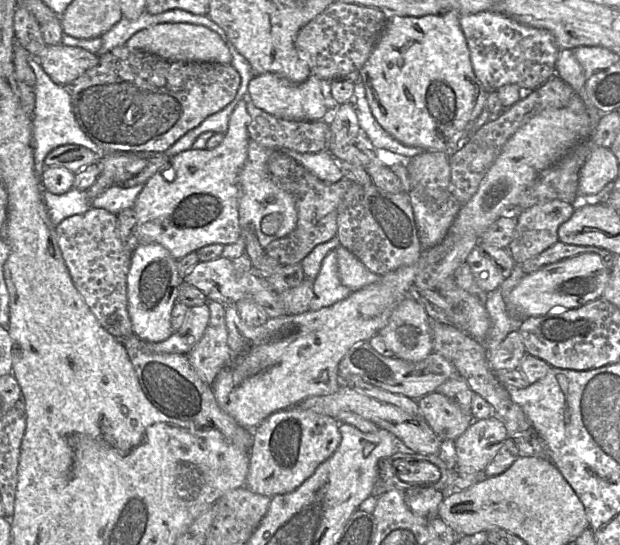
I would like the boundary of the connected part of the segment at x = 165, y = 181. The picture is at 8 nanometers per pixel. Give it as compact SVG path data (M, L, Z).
M243 98L234 108L224 133L223 142L214 149L189 149L171 156L166 165L145 183L132 208L136 216L135 238L137 245L159 243L177 260L210 244L229 245L242 234L238 201L240 196L239 175L247 159L250 141L248 125L251 117Z

